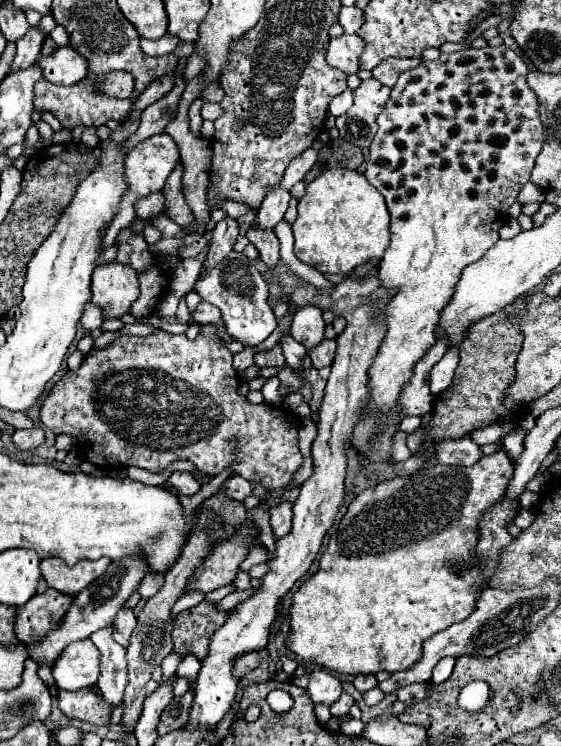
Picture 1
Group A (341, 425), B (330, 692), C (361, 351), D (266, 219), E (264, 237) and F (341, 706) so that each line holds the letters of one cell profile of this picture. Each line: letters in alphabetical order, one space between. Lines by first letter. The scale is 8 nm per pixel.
A C
B
D
E
F

